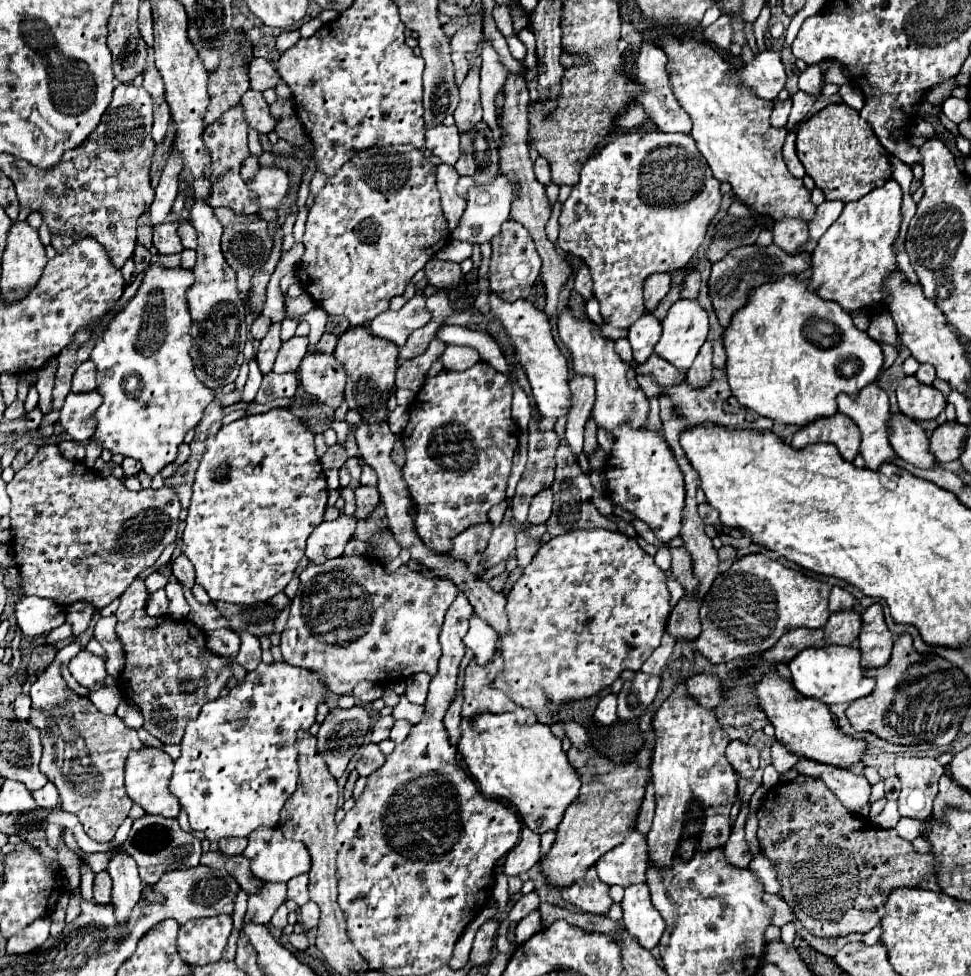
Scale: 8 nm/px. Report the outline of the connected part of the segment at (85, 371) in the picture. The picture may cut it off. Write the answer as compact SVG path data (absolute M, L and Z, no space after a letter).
M87 360L77 368L73 376L73 392L93 392L95 386L97 386L95 368L93 368L93 362Z

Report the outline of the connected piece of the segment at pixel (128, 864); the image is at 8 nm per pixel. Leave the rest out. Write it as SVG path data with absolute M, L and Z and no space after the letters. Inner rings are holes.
M115 850L115 858L109 862L107 872L111 874L111 880L113 880L111 904L115 908L115 916L117 916L117 922L121 926L121 932L123 932L125 924L129 920L131 908L141 898L143 882L139 878L135 860L123 852L117 852L117 850Z

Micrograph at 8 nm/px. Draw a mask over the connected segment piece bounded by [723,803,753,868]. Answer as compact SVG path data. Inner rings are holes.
M749 803L741 806L737 816L737 824L733 826L731 838L729 838L729 842L725 844L725 848L723 848L725 858L729 860L729 864L733 864L733 866L737 866L737 868L747 868L749 862L751 862L751 858L753 858L753 856L751 856L751 850L749 850L749 846L747 846L747 842L745 842L745 832L743 832L749 810Z

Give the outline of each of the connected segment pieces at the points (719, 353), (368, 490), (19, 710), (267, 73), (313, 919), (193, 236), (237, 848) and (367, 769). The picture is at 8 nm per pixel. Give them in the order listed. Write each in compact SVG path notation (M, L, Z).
M719 340L713 342L713 366L719 368L719 370L725 368L725 348Z
M359 486L355 488L355 498L357 498L357 520L367 520L371 516L371 512L379 506L381 496L377 488L371 486Z
M19 694L15 700L15 716L17 720L29 720L29 712L31 712L31 698L25 694Z
M253 58L249 64L249 80L253 90L263 92L267 88L275 88L281 78L271 62L267 62L265 58Z
M307 902L299 908L299 916L303 928L315 928L319 922L319 906L315 902Z
M183 220L181 228L179 228L179 234L181 234L181 242L183 242L185 248L191 248L191 250L197 248L197 232L187 220Z
M221 840L219 852L223 854L241 854L247 848L247 840Z
M367 744L363 756L361 756L359 762L357 762L357 772L359 772L359 776L369 776L369 774L373 774L377 768L381 768L383 762L385 762L385 756L383 756L383 752L379 750L379 746L377 746L377 744Z

